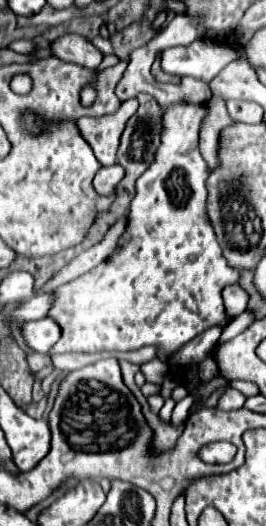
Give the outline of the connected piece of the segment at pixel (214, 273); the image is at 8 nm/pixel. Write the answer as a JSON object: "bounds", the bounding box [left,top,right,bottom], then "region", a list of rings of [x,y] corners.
{"bounds":[49,101,239,361],"region":[[[185,101],[163,109],[161,147],[157,147],[157,155],[149,169],[137,179],[137,193],[131,201],[127,231],[121,237],[117,251],[87,275],[81,275],[55,291],[57,301],[51,307],[49,317],[59,323],[63,335],[49,355],[67,351],[135,351],[145,345],[157,345],[159,359],[165,361],[205,329],[227,323],[221,287],[237,283],[239,273],[237,269],[231,269],[223,257],[215,257],[215,233],[203,213],[209,169],[199,153],[199,129],[205,115],[205,103]]]}

